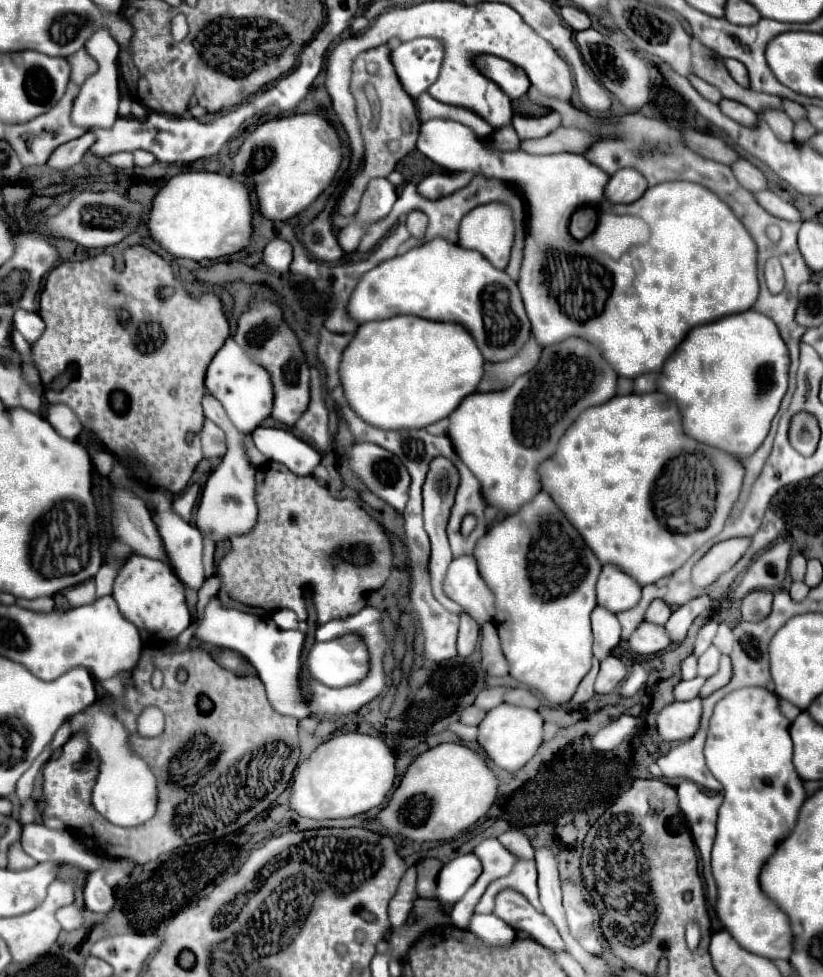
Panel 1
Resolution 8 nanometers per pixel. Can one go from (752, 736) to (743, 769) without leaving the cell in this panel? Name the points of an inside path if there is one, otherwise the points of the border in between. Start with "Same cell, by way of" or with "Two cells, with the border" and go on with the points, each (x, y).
Same cell, by way of (747, 753)

